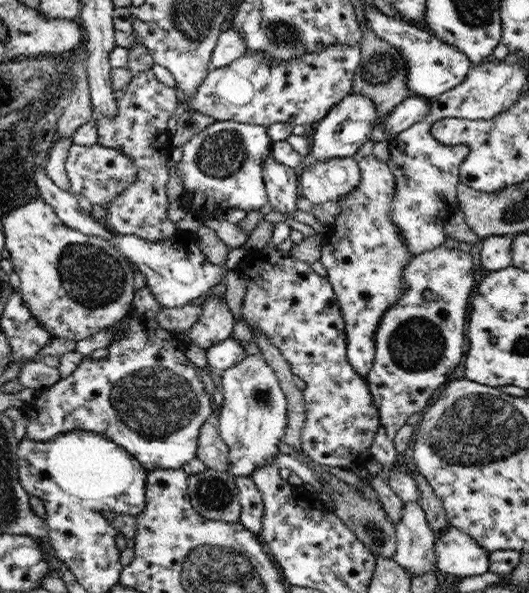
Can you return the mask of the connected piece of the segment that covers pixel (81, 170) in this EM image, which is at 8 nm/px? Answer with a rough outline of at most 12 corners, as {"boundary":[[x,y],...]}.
{"boundary":[[72,143],[69,192],[106,206],[139,176],[128,154]]}

